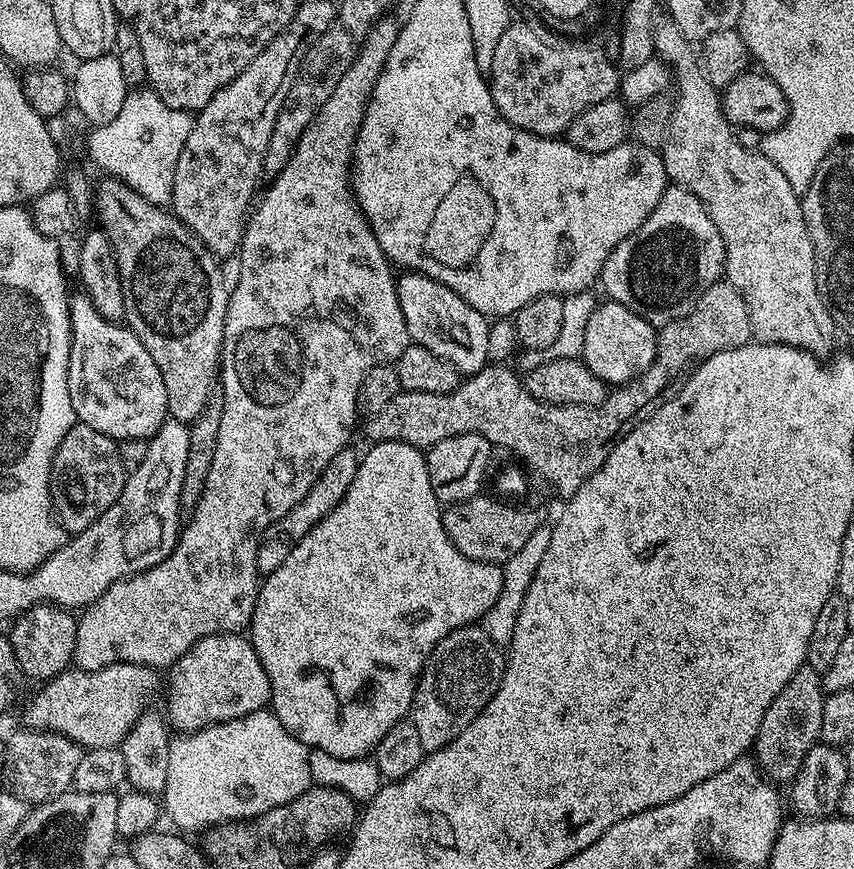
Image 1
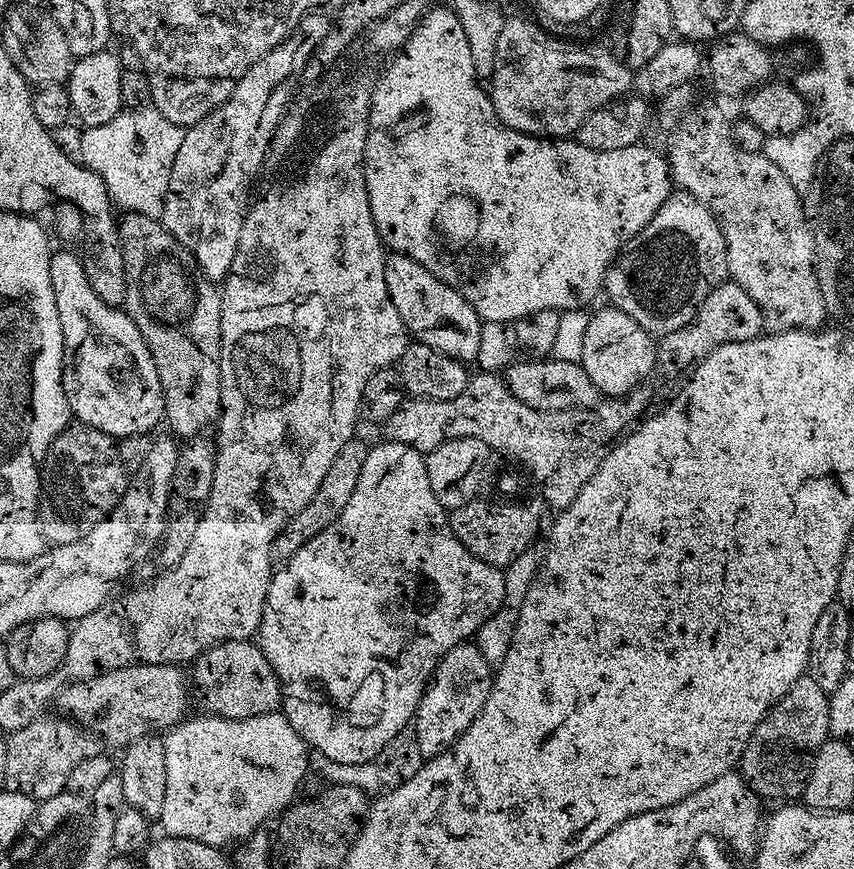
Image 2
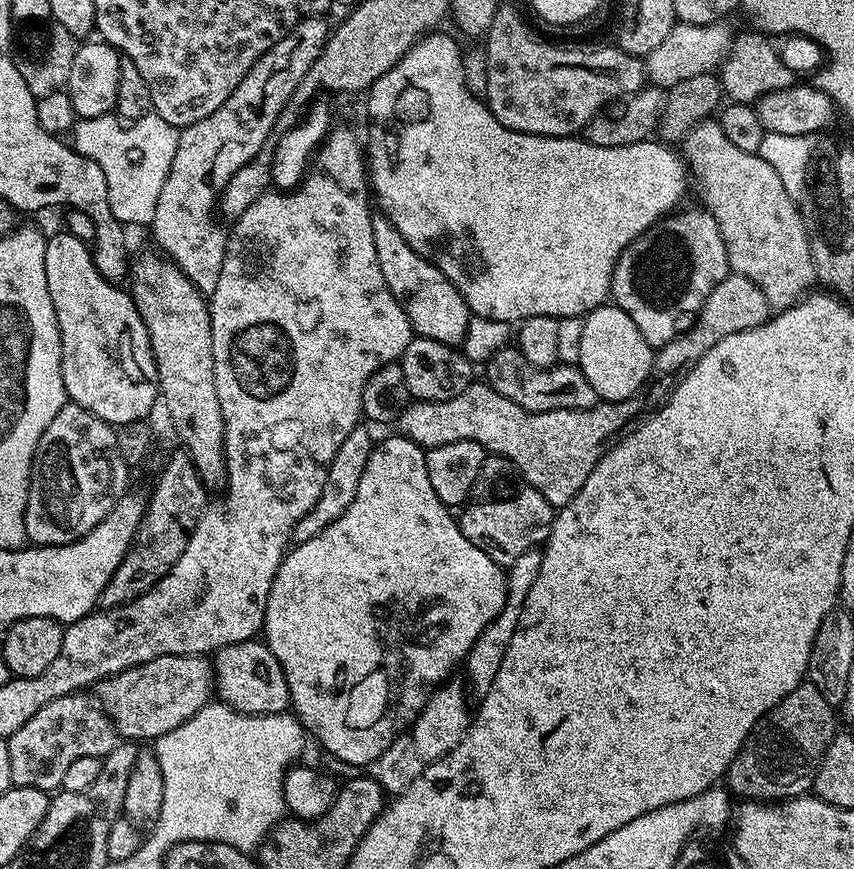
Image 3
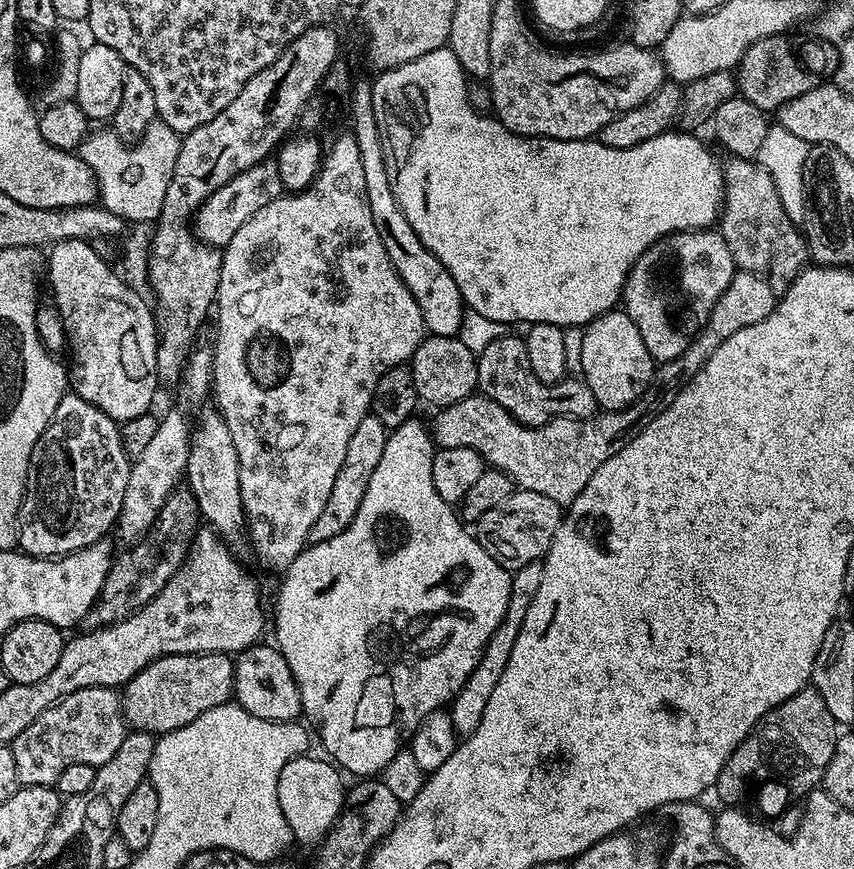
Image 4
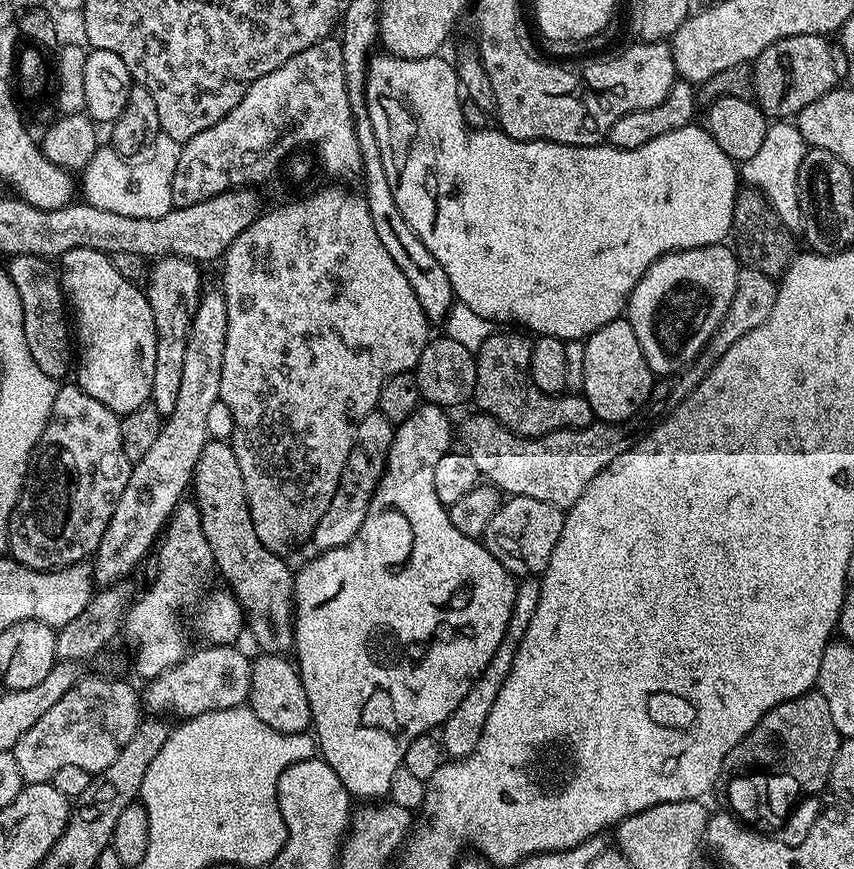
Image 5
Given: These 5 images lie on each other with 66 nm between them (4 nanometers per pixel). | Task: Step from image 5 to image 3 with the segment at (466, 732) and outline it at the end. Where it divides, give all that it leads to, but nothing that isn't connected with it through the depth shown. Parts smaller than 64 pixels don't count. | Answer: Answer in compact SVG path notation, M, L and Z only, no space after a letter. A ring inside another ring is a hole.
M539 547L526 550L526 554L519 556L507 569L506 579L508 581L508 593L504 608L498 616L488 623L486 630L478 634L474 646L468 651L466 669L468 668L468 684L472 687L471 695L483 698L490 690L494 677L498 675L498 666L502 666L502 658L506 658L506 646L510 646L510 638L514 638L514 630L518 626L518 618L522 606L526 602L526 594L530 594L530 586L534 586L534 578L538 578L538 570L542 570L543 551Z

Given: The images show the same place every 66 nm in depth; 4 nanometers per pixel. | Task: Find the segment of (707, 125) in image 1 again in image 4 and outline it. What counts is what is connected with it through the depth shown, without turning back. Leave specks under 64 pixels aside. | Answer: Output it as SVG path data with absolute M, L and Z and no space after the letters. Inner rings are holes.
M729 159L723 165L724 203L718 217L718 231L723 236L737 269L763 276L777 294L787 292L799 272L809 263L808 242L804 233L782 210L778 190L770 174L755 159Z

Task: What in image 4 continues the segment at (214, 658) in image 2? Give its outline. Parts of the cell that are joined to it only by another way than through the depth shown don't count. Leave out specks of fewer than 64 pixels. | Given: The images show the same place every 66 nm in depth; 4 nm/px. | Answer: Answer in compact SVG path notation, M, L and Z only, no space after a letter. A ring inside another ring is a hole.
M257 642L235 657L232 687L235 703L254 714L254 718L266 718L274 722L295 721L302 709L294 674L290 674L290 666L286 666L286 658L282 658L279 648L264 643Z

